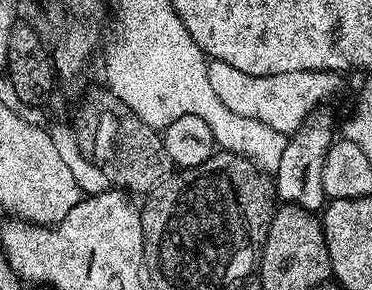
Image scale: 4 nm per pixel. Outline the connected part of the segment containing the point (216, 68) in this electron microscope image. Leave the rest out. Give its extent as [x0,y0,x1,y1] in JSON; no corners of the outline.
[207,60,340,134]

